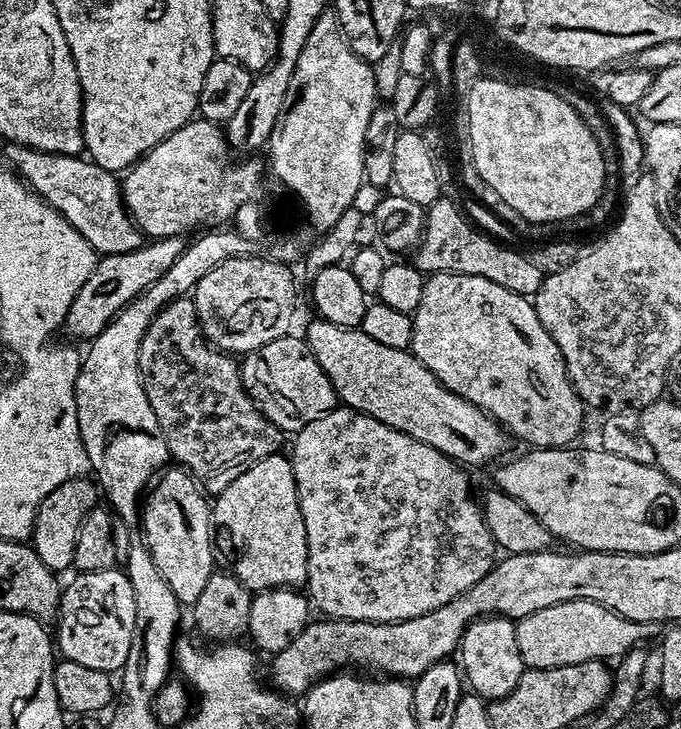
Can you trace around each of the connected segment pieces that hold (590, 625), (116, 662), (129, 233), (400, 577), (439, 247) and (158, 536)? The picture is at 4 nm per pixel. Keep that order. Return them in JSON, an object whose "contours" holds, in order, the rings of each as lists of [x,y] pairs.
{"contours":[[[[589,600],[562,602],[546,610],[538,610],[516,624],[518,650],[530,668],[561,668],[587,660],[611,661],[611,656],[623,658],[631,648],[641,643],[645,625],[635,624],[609,608]]],[[[115,567],[97,572],[82,572],[73,577],[73,580],[66,584],[60,597],[58,613],[60,629],[54,632],[55,639],[58,641],[59,655],[70,662],[78,662],[78,666],[90,666],[90,670],[102,670],[109,674],[119,673],[126,662],[126,654],[130,654],[130,642],[134,638],[136,617],[134,590],[128,581],[128,573]]],[[[9,143],[7,163],[21,180],[66,218],[90,244],[97,255],[129,253],[144,243],[144,236],[132,221],[122,199],[122,184],[113,173],[102,170],[83,155],[57,156],[55,152],[39,152],[23,144]]],[[[337,406],[314,422],[307,424],[300,432],[295,433],[296,445],[290,451],[292,473],[298,494],[298,506],[302,510],[302,518],[306,526],[306,546],[308,547],[308,582],[307,595],[311,603],[321,608],[325,617],[333,620],[365,620],[375,624],[393,624],[399,620],[418,618],[422,614],[430,614],[430,610],[438,610],[438,606],[446,606],[458,594],[470,590],[474,582],[478,582],[492,569],[498,559],[498,549],[490,530],[484,521],[483,507],[472,497],[472,484],[463,467],[452,457],[434,450],[434,446],[426,446],[426,442],[418,442],[410,434],[402,430],[394,430],[378,418],[356,412],[353,408]]],[[[439,198],[427,209],[424,217],[424,235],[414,249],[414,263],[419,272],[453,272],[454,274],[474,274],[478,278],[490,278],[506,290],[514,290],[519,296],[535,297],[542,286],[545,273],[534,266],[531,255],[515,252],[488,236],[483,236],[476,228],[468,225],[466,217],[452,200]]],[[[169,467],[151,485],[142,504],[143,532],[143,543],[148,545],[162,578],[170,582],[170,590],[174,590],[181,605],[195,604],[198,594],[202,594],[202,589],[206,587],[206,582],[210,582],[214,571],[212,509],[209,497],[183,468]]]]}

